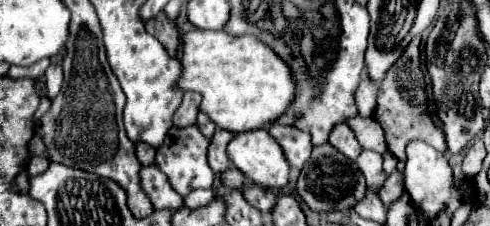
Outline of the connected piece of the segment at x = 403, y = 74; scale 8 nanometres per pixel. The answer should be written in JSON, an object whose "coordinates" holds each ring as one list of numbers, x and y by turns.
{"coordinates":[[414,37,410,45,404,49,404,53,398,57,398,61,386,71,380,91,378,91,378,103,374,109,374,119,382,125,388,151,398,159,406,161,406,145,414,139,422,139,428,145,436,147,438,151,446,151,446,139,444,131,434,125,430,113,428,113,428,95,426,95,426,75,422,71,422,59,420,59,420,41,422,37]]}

